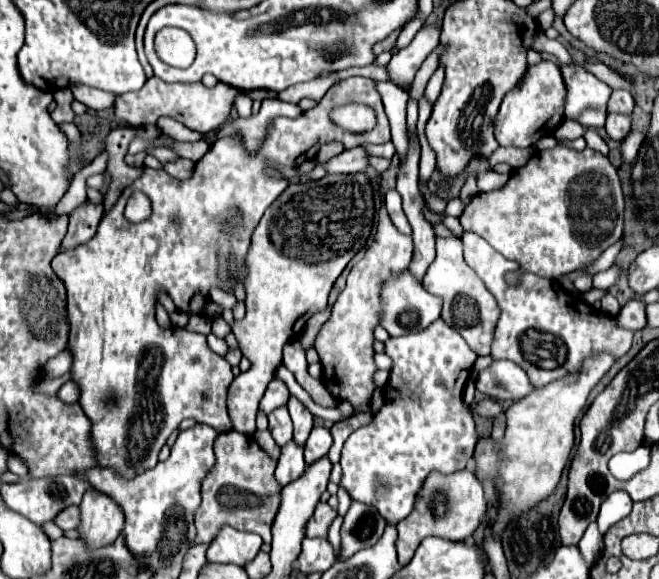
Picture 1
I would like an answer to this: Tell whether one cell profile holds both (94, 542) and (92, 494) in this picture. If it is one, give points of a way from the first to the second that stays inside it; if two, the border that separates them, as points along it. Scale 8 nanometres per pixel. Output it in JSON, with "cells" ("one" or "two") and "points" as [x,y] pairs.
{"cells":"one","points":[[98,530]]}

